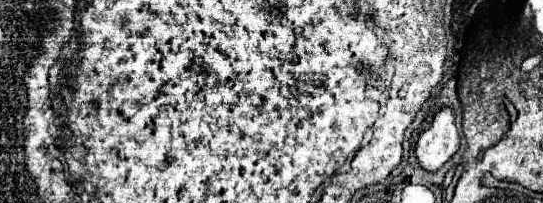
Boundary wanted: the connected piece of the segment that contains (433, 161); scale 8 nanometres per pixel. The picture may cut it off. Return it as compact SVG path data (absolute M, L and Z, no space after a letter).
M443 106L427 130L423 130L415 144L419 164L435 172L459 150L459 132L455 126L455 114L451 106Z

